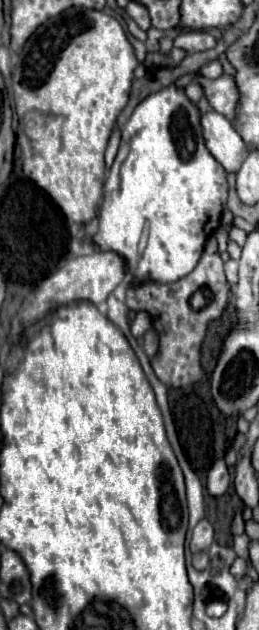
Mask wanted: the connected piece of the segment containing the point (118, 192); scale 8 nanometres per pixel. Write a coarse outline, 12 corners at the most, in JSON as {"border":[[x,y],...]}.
{"border":[[184,90],[122,128],[94,242],[134,284],[194,270],[226,172]]}

